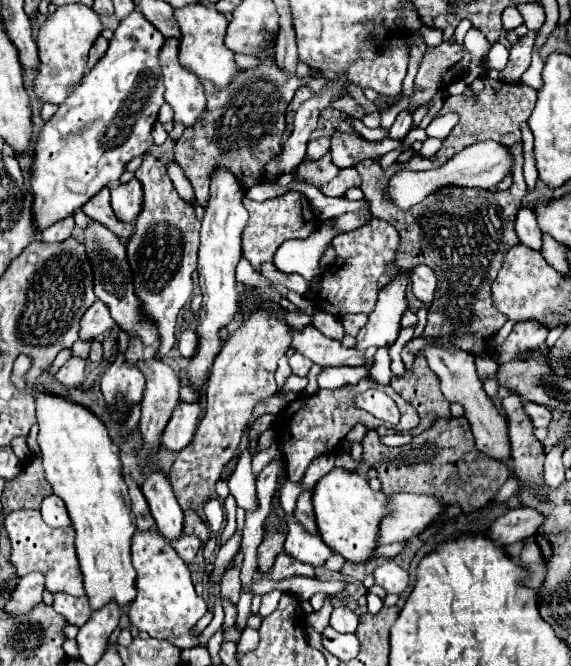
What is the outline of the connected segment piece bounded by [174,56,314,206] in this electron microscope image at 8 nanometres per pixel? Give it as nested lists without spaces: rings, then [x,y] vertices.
[[[274,56],[270,60],[260,58],[260,62],[262,64],[258,68],[240,72],[240,76],[236,76],[236,80],[224,90],[204,82],[208,100],[204,118],[194,128],[186,128],[174,146],[174,158],[182,166],[194,188],[196,200],[202,206],[206,206],[210,174],[216,166],[226,166],[238,178],[244,190],[262,182],[264,164],[280,152],[286,106],[290,104],[298,86],[312,86],[314,78],[300,80],[296,74],[288,76],[282,72],[276,66]]]

